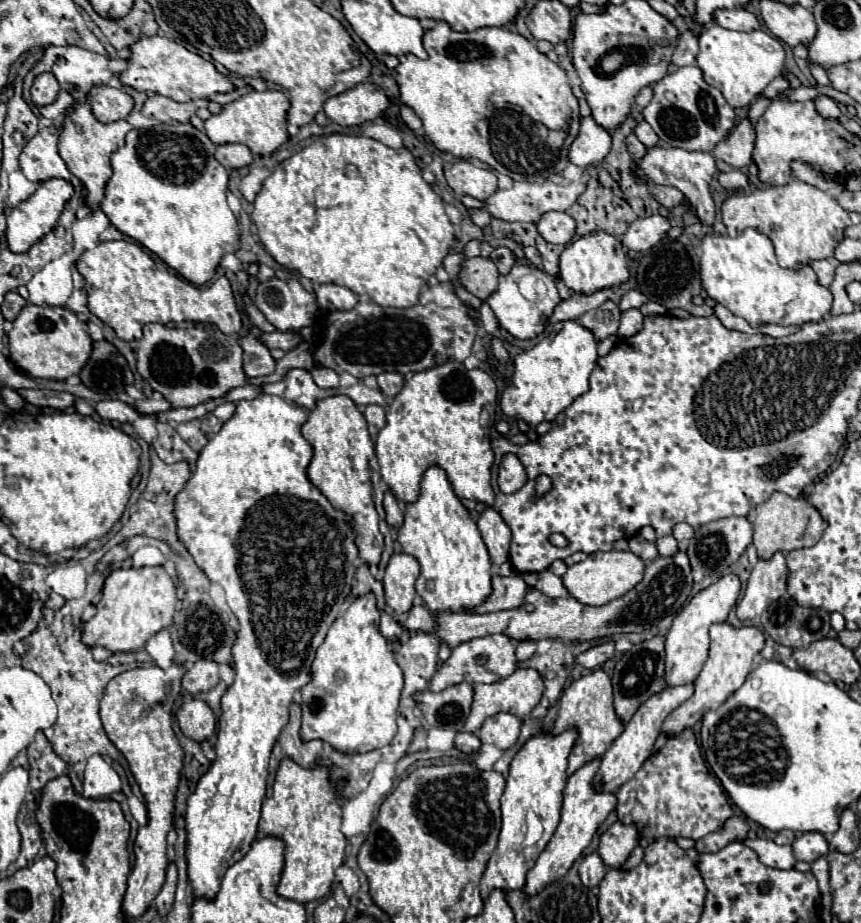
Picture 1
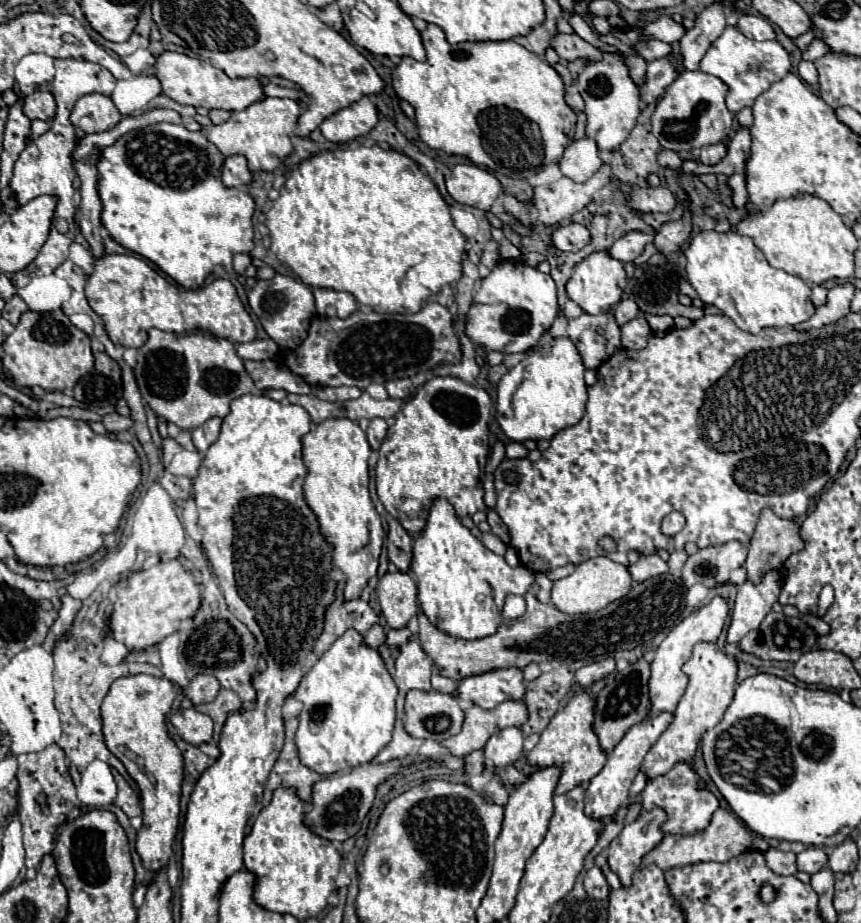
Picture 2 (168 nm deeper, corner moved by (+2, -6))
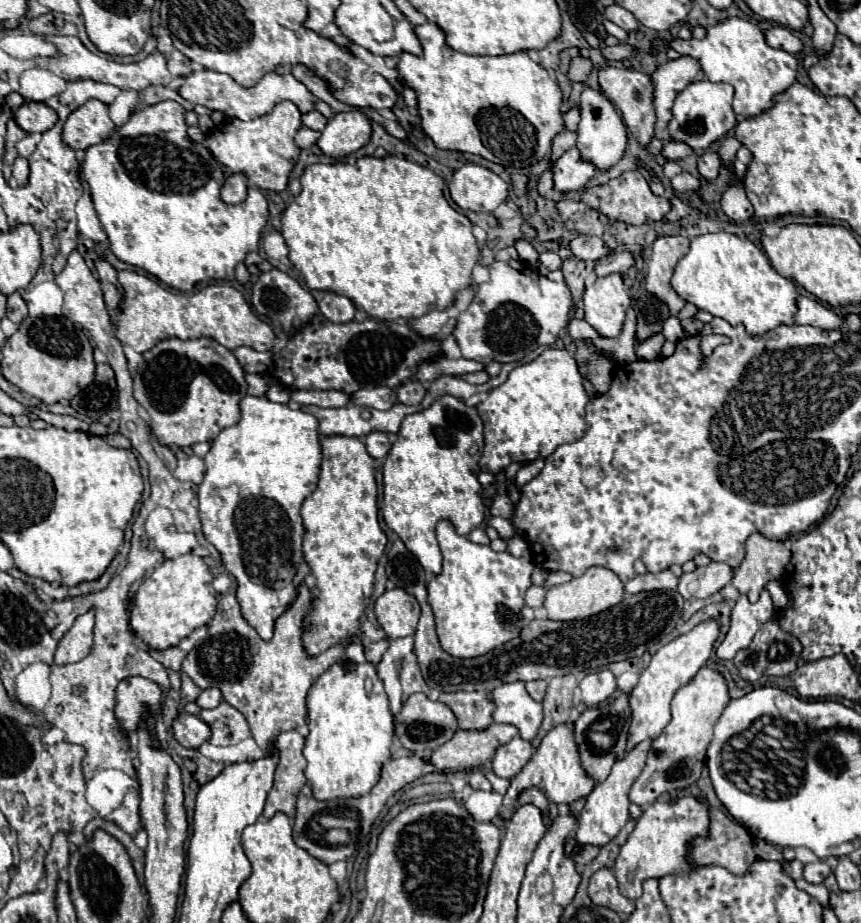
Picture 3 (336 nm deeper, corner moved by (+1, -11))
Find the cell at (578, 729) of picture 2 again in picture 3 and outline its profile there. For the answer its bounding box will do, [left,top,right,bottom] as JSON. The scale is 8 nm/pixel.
[499,724,595,820]

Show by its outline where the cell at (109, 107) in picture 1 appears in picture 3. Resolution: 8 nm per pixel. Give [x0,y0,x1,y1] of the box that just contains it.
[61,100,115,150]

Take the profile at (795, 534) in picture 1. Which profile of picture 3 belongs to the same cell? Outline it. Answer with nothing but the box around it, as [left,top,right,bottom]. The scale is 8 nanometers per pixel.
[731,534,791,602]

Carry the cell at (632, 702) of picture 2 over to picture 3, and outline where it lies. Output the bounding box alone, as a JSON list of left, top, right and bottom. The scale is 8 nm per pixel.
[575,694,631,782]

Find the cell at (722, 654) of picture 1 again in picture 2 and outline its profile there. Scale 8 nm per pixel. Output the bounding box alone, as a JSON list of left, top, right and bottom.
[642,643,738,777]

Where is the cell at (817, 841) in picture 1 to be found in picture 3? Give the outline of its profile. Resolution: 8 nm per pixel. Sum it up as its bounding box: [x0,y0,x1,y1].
[803,860,831,884]

